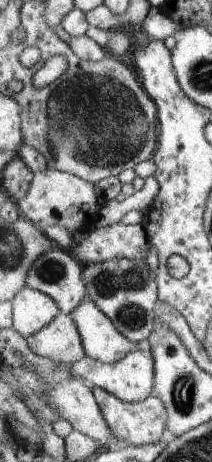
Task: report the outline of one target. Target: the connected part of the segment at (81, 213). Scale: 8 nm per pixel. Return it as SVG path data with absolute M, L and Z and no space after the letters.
M54 168L35 172L35 178L28 193L18 200L19 213L36 224L41 230L50 226L66 226L74 235L88 235L95 231L96 223L100 221L100 207L102 205L96 186L87 182L76 174L62 172Z

